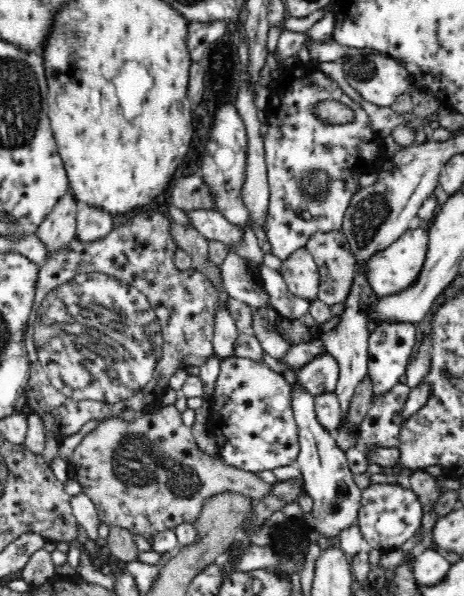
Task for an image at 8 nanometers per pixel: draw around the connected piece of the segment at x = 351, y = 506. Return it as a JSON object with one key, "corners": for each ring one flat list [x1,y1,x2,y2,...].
{"corners":[[313,340,290,345,277,362,285,365,282,375,288,381,291,410,298,426,300,452,296,466,300,468,305,492,314,501,312,510,303,514,302,520,305,520,309,532,316,531,325,536,333,536,339,534,340,530,357,524,362,490,353,483,353,474,349,470,347,457,337,445,336,437,317,420,313,394,309,393,309,390,305,389,297,379,297,370,323,351,327,352,319,342]]}

